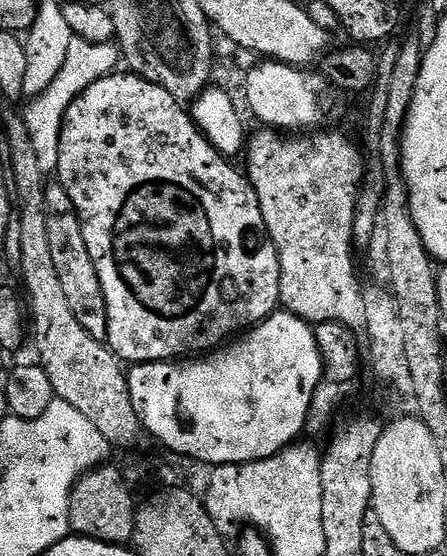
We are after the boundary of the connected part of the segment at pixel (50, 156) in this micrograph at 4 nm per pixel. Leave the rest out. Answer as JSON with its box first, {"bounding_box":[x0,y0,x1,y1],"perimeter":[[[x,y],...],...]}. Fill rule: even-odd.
{"bounding_box":[24,39,115,166],"perimeter":[[[75,39],[73,46],[68,51],[68,58],[65,59],[64,66],[61,67],[55,81],[48,86],[45,93],[29,105],[31,108],[24,112],[24,119],[32,138],[32,150],[36,150],[36,162],[46,166],[57,166],[60,162],[58,138],[62,135],[67,110],[86,89],[97,84],[103,76],[109,76],[115,71],[114,56],[106,51],[110,50],[103,50],[101,47],[90,44],[87,40]]]}

